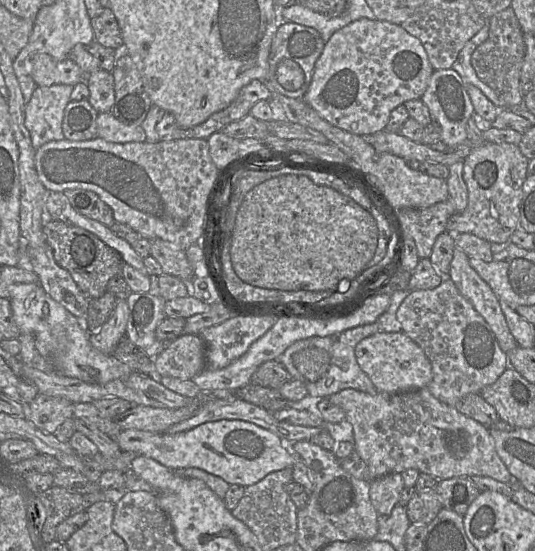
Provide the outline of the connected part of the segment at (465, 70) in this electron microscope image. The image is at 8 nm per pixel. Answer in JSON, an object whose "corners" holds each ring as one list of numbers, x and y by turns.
{"corners":[[487,19,483,28,481,28,461,49,451,69,455,70,460,75,465,84,471,84,479,88,499,110,507,109,502,100,498,98,495,91,479,79,471,63,474,50,488,38,488,34,489,23]]}

